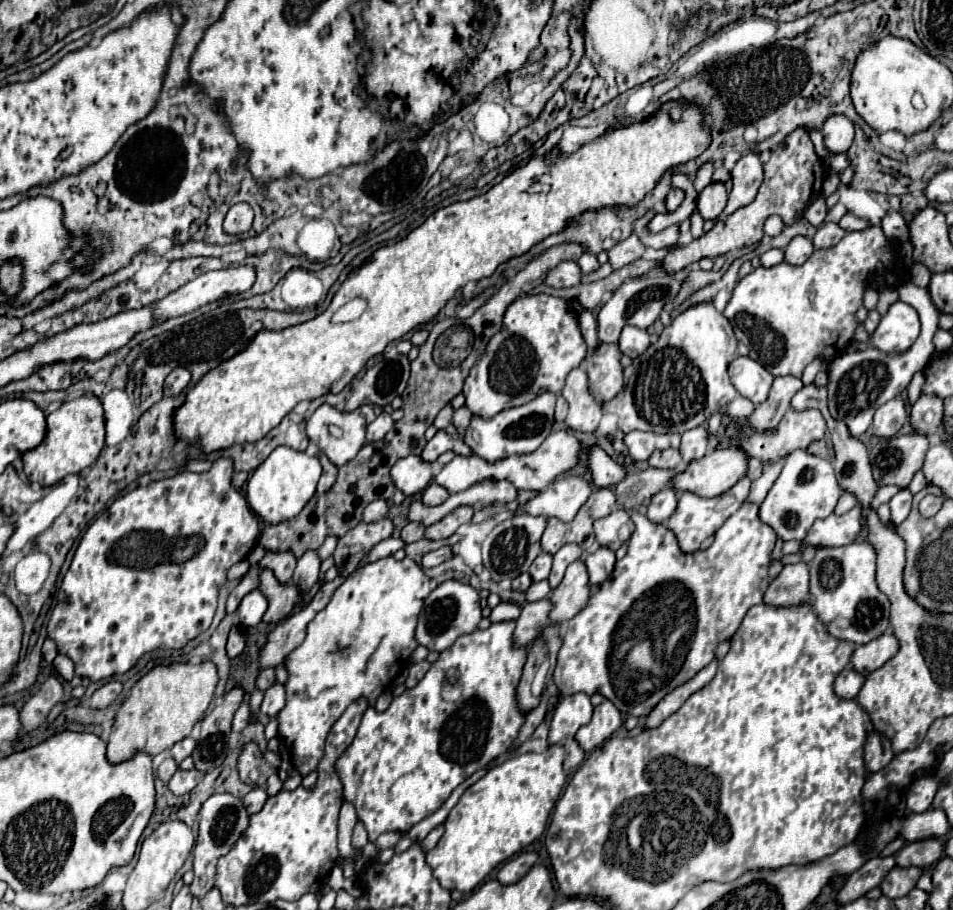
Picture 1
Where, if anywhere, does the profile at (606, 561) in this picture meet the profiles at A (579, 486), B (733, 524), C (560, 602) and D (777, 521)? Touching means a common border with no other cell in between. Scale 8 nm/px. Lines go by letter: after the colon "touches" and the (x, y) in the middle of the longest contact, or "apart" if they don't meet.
A: apart
B: touches (607, 578)
C: touches (587, 572)
D: apart

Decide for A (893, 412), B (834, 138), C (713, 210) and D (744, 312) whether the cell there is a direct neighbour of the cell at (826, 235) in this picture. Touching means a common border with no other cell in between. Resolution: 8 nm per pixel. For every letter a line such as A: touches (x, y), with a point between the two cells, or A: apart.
A: apart
B: apart
C: apart
D: touches (831, 246)

